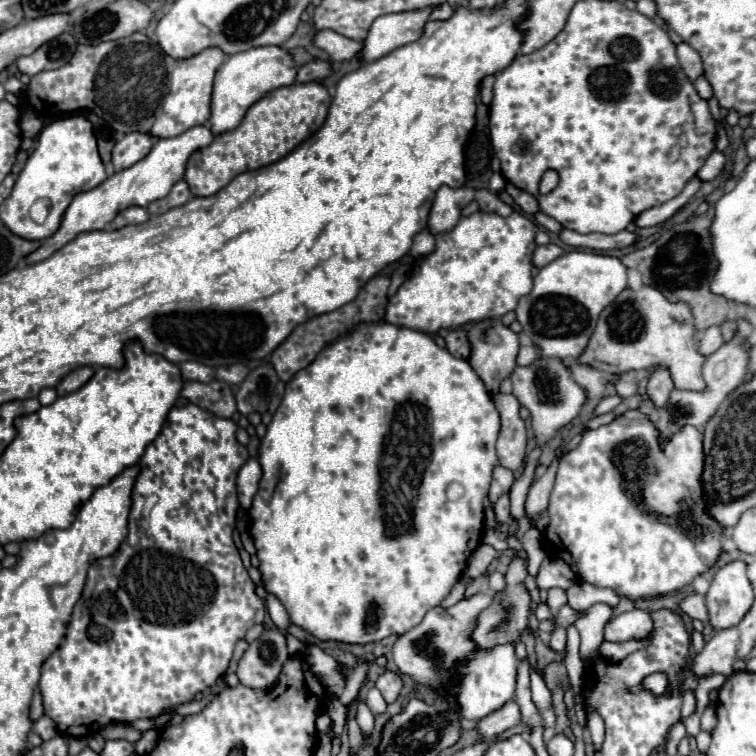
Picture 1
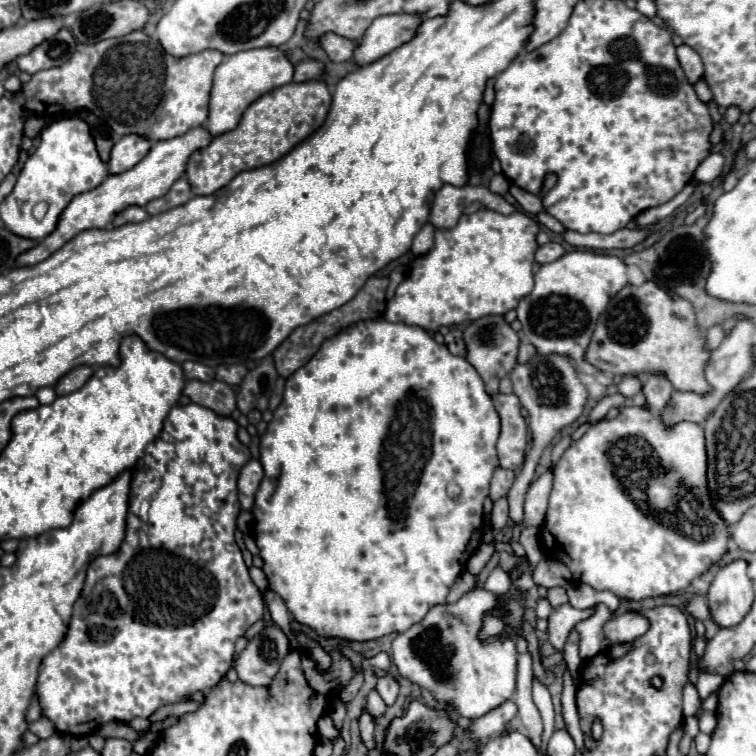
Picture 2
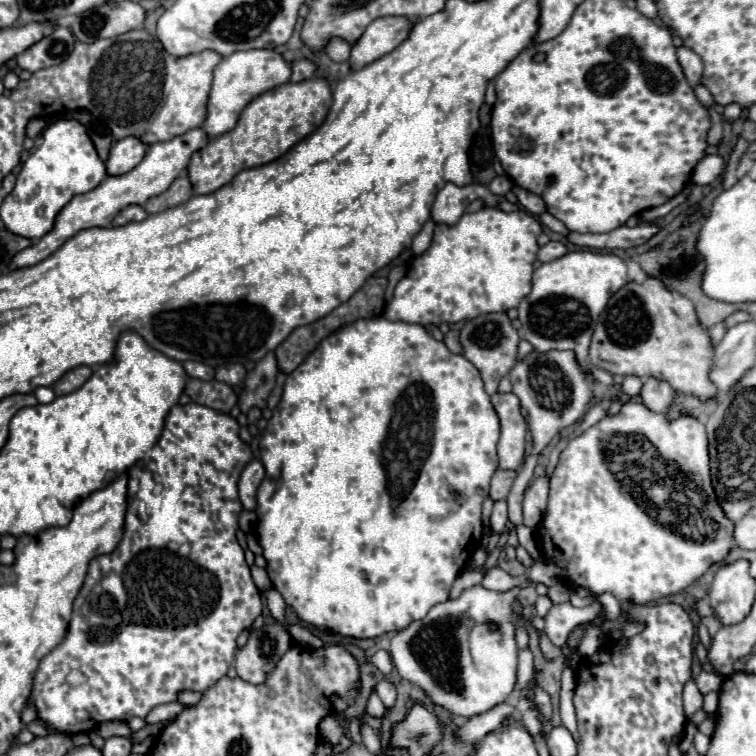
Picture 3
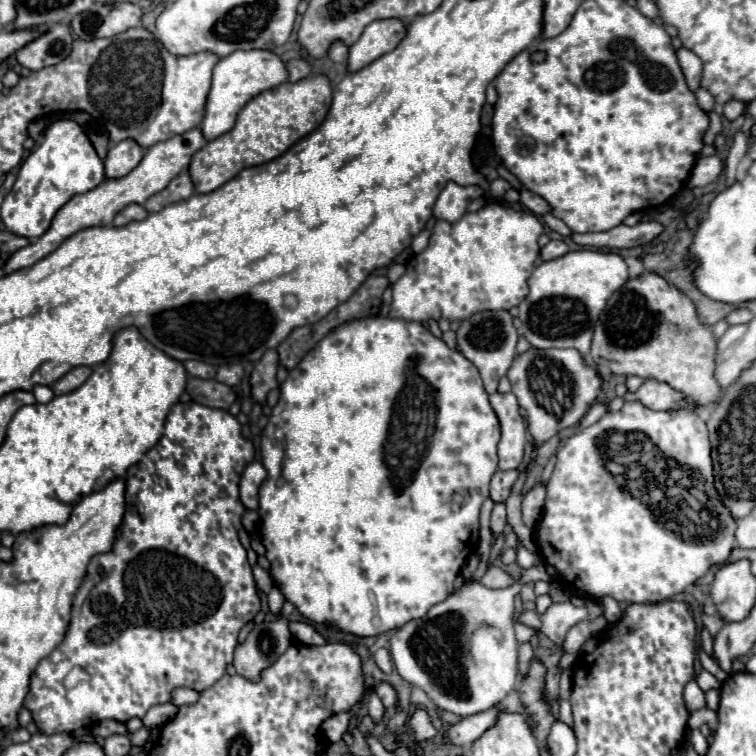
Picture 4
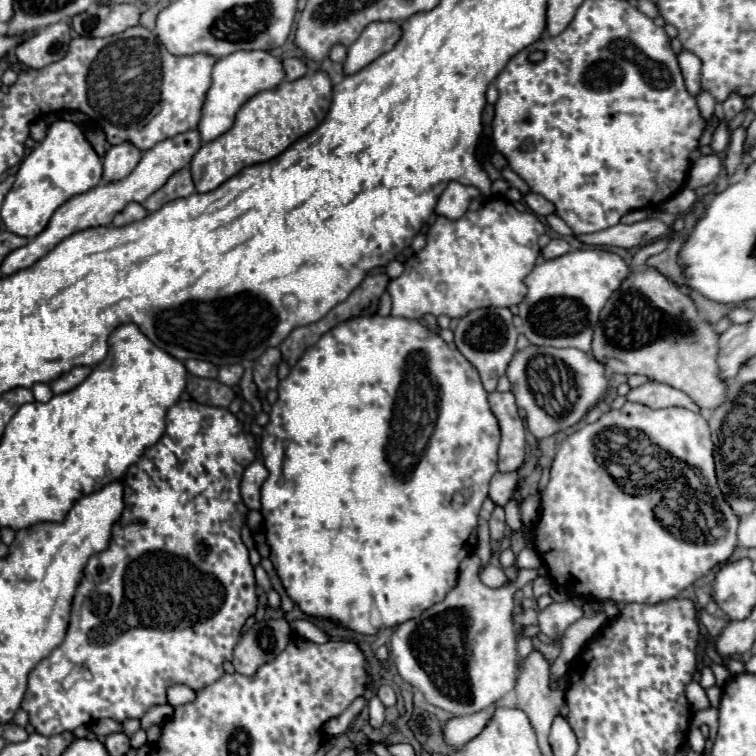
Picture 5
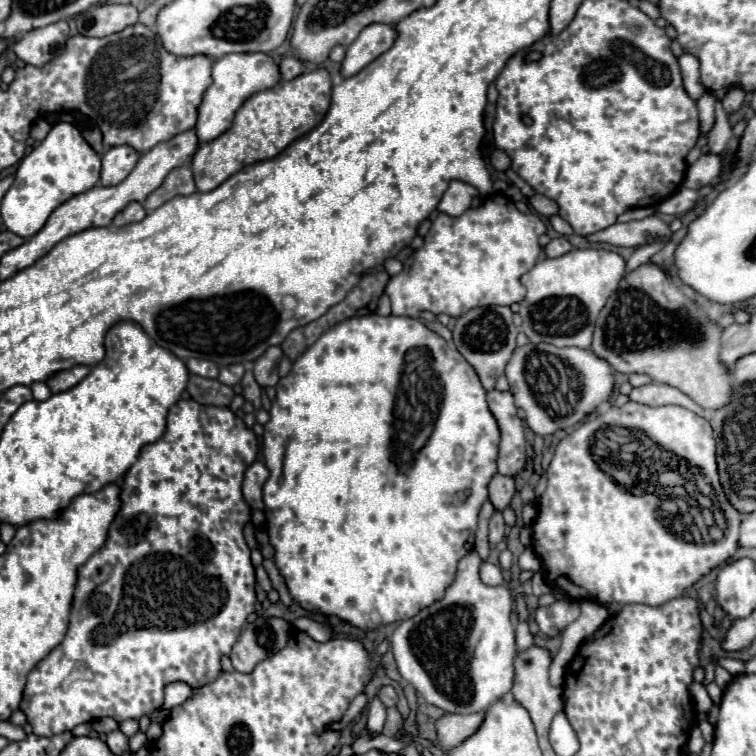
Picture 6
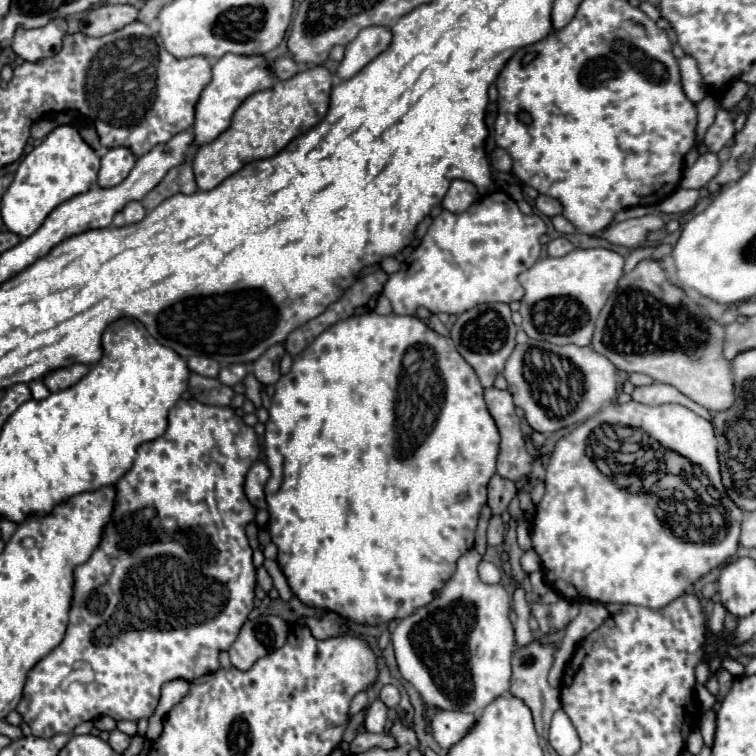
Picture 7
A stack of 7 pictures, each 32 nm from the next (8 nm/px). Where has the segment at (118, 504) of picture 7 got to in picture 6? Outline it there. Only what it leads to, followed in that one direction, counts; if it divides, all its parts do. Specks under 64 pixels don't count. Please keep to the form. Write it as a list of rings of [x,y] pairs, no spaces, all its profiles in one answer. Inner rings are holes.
[[[178,400],[170,412],[168,412],[168,428],[162,438],[158,438],[152,444],[146,444],[138,460],[132,464],[132,468],[124,474],[124,478],[118,482],[120,486],[120,510],[116,512],[110,528],[108,538],[100,550],[96,550],[86,564],[78,568],[78,582],[74,590],[74,602],[70,612],[70,624],[66,638],[60,646],[56,646],[44,660],[40,660],[34,670],[28,674],[28,682],[24,688],[24,698],[20,702],[20,710],[26,714],[28,724],[32,726],[32,732],[36,736],[54,736],[62,732],[72,732],[78,724],[92,722],[104,716],[114,718],[116,722],[122,720],[140,720],[142,716],[150,716],[160,704],[164,696],[164,686],[170,682],[186,682],[192,688],[198,688],[200,684],[206,684],[208,680],[214,680],[220,674],[220,656],[230,654],[232,644],[238,640],[242,626],[246,624],[248,614],[254,612],[256,602],[256,578],[254,578],[254,566],[250,562],[250,548],[244,540],[244,526],[252,518],[252,508],[242,496],[242,480],[246,468],[256,460],[258,456],[258,440],[256,434],[230,410],[230,408],[216,408],[216,406],[202,406],[196,400]],[[142,526],[146,526],[142,530]],[[134,530],[142,530],[142,536],[138,538]],[[76,662],[84,662],[94,678],[92,680],[74,680],[66,690],[62,688],[62,680],[72,672]]]

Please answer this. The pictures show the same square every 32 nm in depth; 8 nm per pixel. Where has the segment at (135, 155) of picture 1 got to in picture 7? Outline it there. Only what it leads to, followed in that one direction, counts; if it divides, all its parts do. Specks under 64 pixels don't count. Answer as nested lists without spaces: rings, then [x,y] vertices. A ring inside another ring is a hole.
[[[112,148],[102,156],[100,172],[98,172],[98,186],[112,188],[120,184],[132,166],[136,164],[136,156],[128,148]]]

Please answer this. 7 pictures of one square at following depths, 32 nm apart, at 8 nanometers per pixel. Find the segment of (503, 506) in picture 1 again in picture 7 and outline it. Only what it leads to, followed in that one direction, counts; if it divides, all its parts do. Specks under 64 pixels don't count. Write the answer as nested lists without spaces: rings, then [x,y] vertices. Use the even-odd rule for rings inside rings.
[[[492,516],[488,524],[488,546],[500,546],[504,538],[504,522],[500,516]]]

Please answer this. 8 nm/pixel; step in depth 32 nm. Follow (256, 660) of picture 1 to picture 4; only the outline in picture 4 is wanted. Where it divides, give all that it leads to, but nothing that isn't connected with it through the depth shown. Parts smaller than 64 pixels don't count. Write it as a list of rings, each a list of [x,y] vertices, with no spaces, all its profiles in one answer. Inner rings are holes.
[[[278,618],[272,622],[262,622],[260,626],[254,626],[246,640],[236,646],[234,650],[234,668],[240,676],[248,680],[258,680],[260,672],[278,660],[278,656],[288,648],[290,644],[290,630],[288,620]]]

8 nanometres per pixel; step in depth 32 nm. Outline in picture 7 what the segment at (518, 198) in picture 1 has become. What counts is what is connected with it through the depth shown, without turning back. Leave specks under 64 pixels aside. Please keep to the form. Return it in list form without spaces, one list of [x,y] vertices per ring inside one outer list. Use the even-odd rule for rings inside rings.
[[[540,194],[540,196],[536,198],[534,206],[536,206],[538,212],[542,212],[542,214],[546,214],[546,216],[550,216],[550,218],[562,214],[562,204],[560,204],[556,198],[550,198],[550,196],[544,196],[544,194]]]

